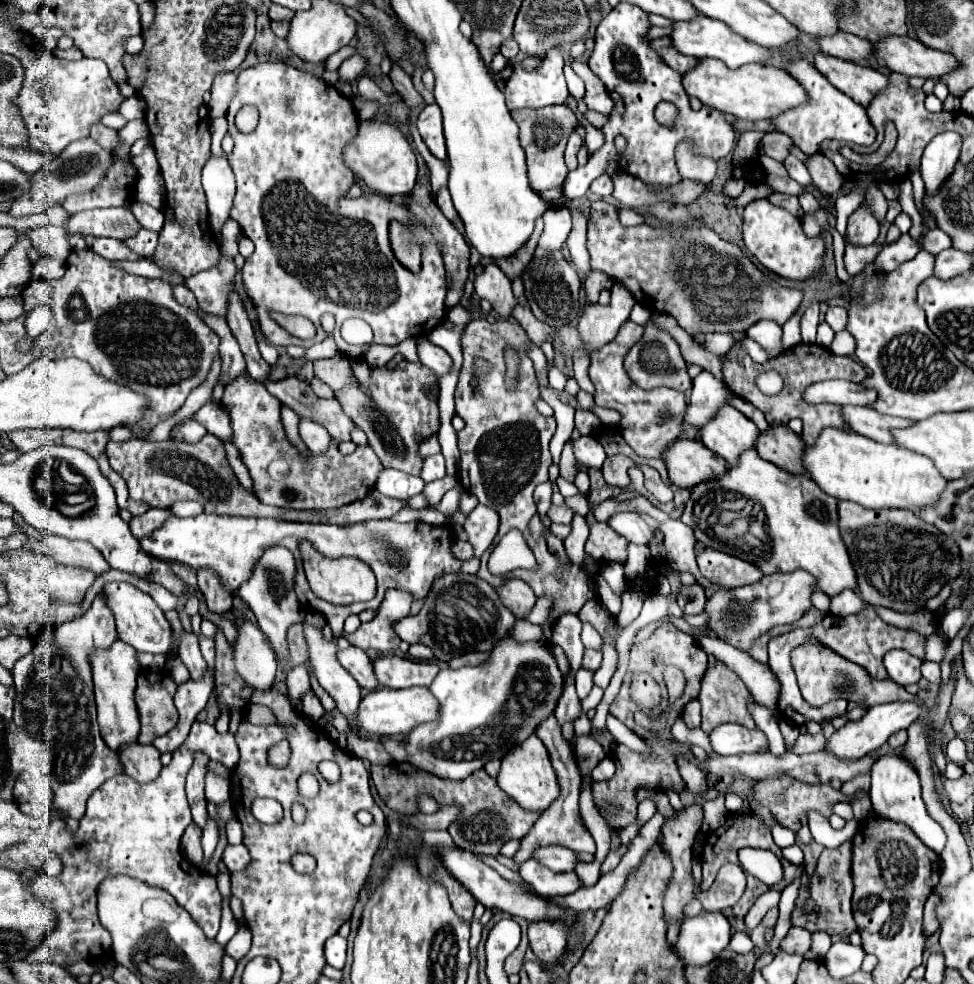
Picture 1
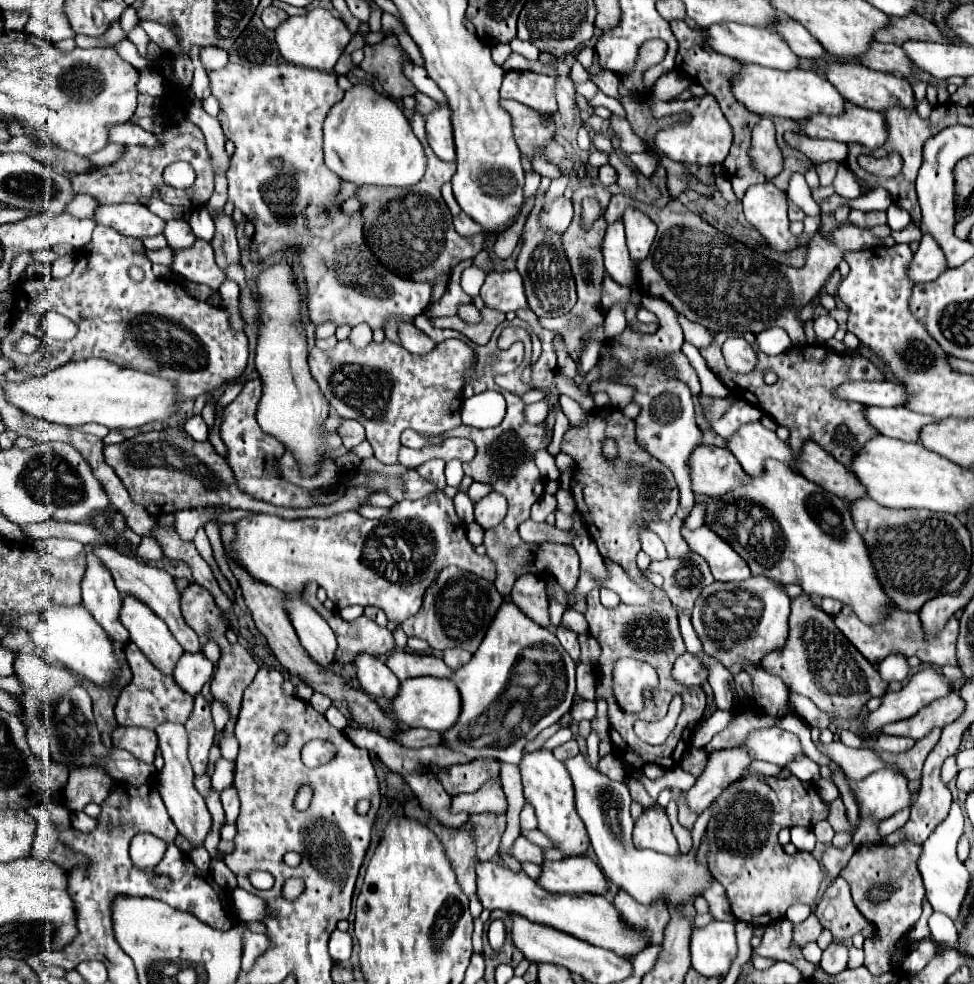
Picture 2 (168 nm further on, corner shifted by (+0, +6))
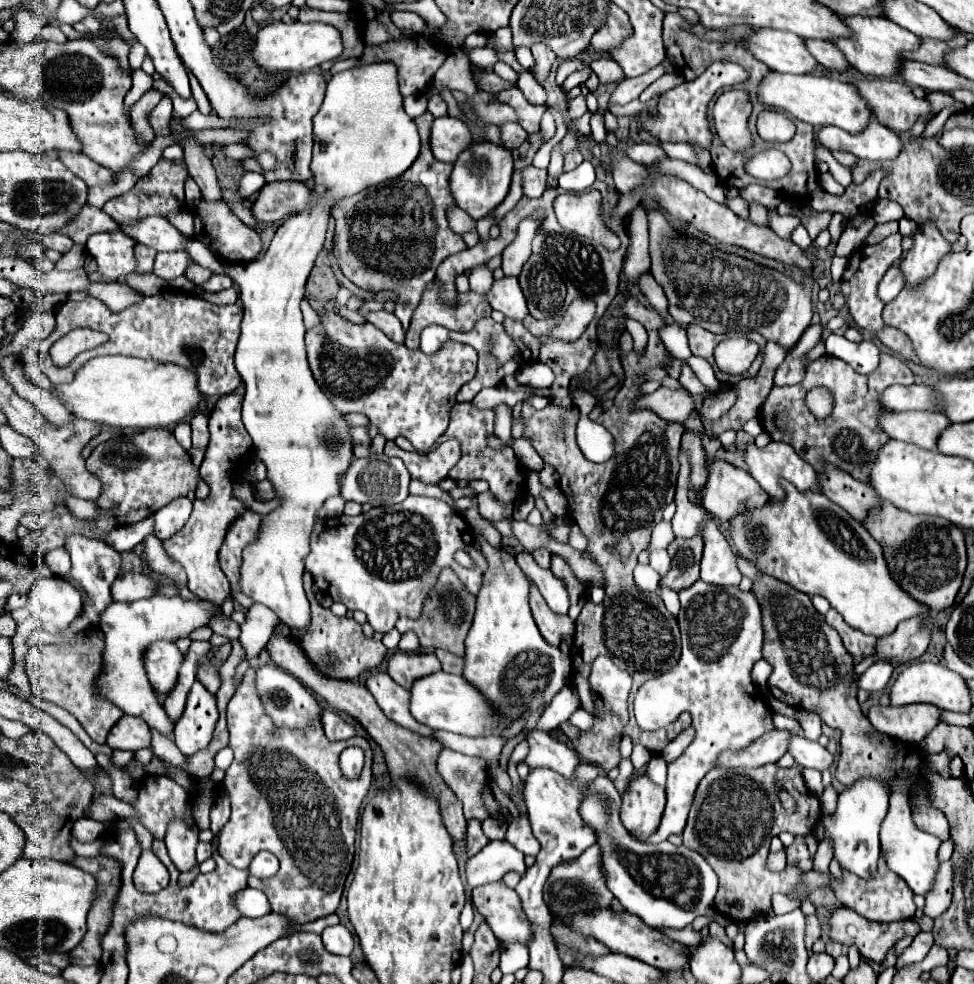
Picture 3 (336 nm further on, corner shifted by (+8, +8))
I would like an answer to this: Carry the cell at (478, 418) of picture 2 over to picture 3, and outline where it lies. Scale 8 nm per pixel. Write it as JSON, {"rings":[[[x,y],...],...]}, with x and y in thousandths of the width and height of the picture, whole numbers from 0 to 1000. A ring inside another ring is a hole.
{"rings":[[[534,391],[529,397],[515,395],[495,395],[487,405],[485,405],[485,412],[489,416],[507,416],[511,410],[520,410],[524,414],[528,414],[531,410],[536,409],[542,401],[565,402],[565,396],[550,395],[544,396],[538,391]]]}

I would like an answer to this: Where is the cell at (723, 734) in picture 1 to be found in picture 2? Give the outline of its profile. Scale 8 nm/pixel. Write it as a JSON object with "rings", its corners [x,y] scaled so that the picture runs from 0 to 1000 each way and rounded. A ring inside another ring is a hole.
{"rings":[[[799,739],[784,741],[784,743],[772,743],[764,759],[768,759],[776,771],[791,773],[801,779],[807,779],[819,767],[825,767],[821,751],[815,745],[809,745]]]}

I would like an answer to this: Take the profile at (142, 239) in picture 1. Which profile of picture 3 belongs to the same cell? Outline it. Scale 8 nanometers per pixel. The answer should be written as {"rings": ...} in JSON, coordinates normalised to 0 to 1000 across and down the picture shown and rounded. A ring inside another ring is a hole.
{"rings":[[[142,247],[140,253],[138,253],[138,257],[140,257],[140,263],[142,263],[142,277],[154,277],[156,275],[156,269],[158,269],[160,253]]]}

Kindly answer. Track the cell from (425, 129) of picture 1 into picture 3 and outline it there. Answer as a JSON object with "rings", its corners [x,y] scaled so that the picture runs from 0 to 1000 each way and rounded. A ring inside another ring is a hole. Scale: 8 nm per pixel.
{"rings":[[[450,119],[441,133],[441,151],[450,164],[466,166],[468,160],[485,145],[485,135],[468,119]]]}

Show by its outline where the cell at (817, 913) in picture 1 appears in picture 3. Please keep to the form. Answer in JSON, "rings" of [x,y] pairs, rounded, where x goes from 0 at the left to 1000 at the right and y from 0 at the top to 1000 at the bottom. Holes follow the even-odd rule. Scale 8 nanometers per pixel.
{"rings":[[[860,922],[854,926],[854,930],[850,932],[850,952],[858,958],[864,958],[864,960],[879,960],[883,964],[883,971],[887,975],[893,975],[901,981],[908,979],[910,975],[910,968],[930,950],[940,950],[940,936],[932,934],[932,936],[918,936],[918,938],[897,938],[897,936],[891,936],[883,930],[879,930],[875,924],[867,924],[867,922]]]}

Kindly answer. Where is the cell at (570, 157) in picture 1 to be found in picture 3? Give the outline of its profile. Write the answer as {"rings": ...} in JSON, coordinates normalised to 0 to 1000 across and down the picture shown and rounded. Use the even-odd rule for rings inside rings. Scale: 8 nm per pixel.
{"rings":[[[546,46],[546,56],[548,56],[548,70],[546,70],[546,76],[550,78],[550,82],[559,84],[567,72],[567,66],[571,62],[571,56],[567,54],[567,50],[561,50],[561,46]]]}

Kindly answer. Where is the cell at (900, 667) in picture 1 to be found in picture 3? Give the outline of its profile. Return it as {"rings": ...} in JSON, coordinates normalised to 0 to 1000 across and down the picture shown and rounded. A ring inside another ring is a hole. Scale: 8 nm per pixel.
{"rings":[[[899,672],[897,676],[893,676],[887,686],[883,686],[881,690],[881,696],[883,700],[889,700],[893,704],[901,704],[910,698],[910,694],[914,692],[916,688],[916,682],[918,678],[912,674],[912,672]]]}

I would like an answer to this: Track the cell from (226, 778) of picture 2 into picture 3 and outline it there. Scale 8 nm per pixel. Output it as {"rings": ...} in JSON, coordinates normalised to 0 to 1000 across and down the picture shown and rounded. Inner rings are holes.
{"rings":[[[230,759],[228,763],[224,763],[222,769],[220,769],[220,775],[222,775],[224,782],[230,782],[232,784],[236,779],[236,775],[238,775],[238,761],[236,759]]]}

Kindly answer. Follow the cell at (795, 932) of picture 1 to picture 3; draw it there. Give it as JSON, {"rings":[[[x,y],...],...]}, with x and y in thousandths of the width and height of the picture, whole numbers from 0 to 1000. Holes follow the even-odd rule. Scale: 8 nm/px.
{"rings":[[[832,930],[828,932],[828,962],[832,964],[836,960],[836,956],[842,952],[842,938],[840,938],[840,932],[838,930]]]}

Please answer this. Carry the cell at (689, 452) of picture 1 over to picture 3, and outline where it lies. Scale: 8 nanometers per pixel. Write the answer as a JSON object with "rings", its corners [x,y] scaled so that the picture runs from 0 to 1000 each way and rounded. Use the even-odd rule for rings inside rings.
{"rings":[[[741,464],[727,466],[727,489],[723,497],[719,497],[719,505],[721,505],[721,515],[739,529],[747,529],[756,521],[776,517],[789,509],[789,501],[784,501],[780,493],[776,493],[776,489],[770,485],[768,479],[754,475]]]}

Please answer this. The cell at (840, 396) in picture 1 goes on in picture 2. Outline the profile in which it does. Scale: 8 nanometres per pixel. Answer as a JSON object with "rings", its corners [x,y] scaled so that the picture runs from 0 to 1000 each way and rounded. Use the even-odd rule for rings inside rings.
{"rings":[[[881,387],[881,389],[867,389],[860,393],[860,401],[864,405],[881,408],[885,412],[901,412],[901,414],[926,414],[932,408],[932,399],[920,387]]]}

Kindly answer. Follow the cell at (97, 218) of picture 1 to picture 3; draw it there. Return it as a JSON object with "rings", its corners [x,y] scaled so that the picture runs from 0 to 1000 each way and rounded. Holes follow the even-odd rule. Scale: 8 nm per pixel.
{"rings":[[[146,221],[140,227],[125,227],[123,235],[160,255],[189,253],[189,241],[168,221]]]}

